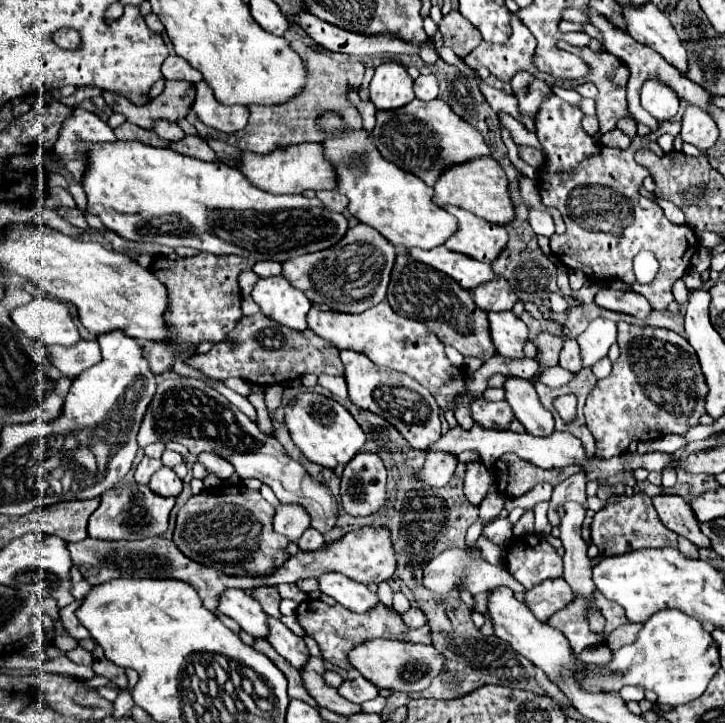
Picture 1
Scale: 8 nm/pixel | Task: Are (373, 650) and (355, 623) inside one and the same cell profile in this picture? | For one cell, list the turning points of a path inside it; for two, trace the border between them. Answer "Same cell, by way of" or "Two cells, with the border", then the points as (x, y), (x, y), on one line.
Two cells, with the border (352, 668), (348, 661), (349, 652), (355, 646), (364, 644), (369, 640), (384, 638), (387, 640), (432, 645)

